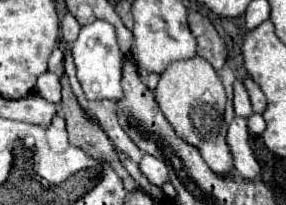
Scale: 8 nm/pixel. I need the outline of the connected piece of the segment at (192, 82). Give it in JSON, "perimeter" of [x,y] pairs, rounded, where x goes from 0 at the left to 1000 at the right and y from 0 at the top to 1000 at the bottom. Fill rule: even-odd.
{"perimeter":[[[699,273],[657,293],[601,302],[559,371],[559,400],[538,439],[545,498],[622,663],[650,673],[671,712],[685,712],[713,771],[713,790],[755,849],[804,849],[818,800],[790,702],[790,605],[783,605],[783,517],[790,459],[762,351]]]}

